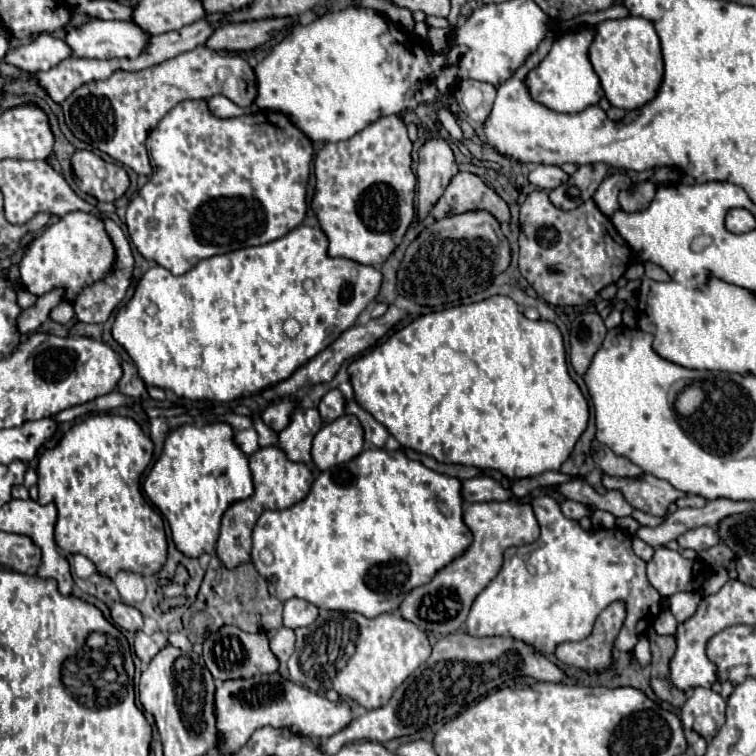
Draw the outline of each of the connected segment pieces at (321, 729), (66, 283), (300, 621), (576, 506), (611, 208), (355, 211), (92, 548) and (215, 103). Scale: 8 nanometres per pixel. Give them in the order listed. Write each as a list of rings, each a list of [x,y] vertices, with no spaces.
[[[279,673],[257,675],[251,679],[233,679],[223,681],[215,693],[215,713],[217,713],[217,731],[221,739],[217,751],[221,755],[235,755],[261,727],[289,729],[299,737],[309,739],[327,739],[341,731],[351,721],[351,709],[345,701],[329,701],[289,679],[283,679]]]
[[[71,211],[39,235],[21,259],[21,281],[29,293],[41,297],[49,289],[65,289],[65,301],[75,303],[81,289],[103,281],[115,269],[117,253],[103,227],[103,221],[83,211]]]
[[[289,599],[285,601],[285,609],[283,609],[283,625],[289,629],[307,627],[317,619],[317,615],[319,615],[317,607],[311,605],[309,601]]]
[[[563,501],[561,503],[561,513],[565,515],[565,517],[569,517],[569,519],[581,519],[581,517],[589,517],[591,515],[591,509],[587,507],[587,505],[583,505],[583,503],[575,503],[575,501]]]
[[[613,173],[611,177],[605,177],[605,181],[599,185],[599,189],[593,195],[593,201],[597,203],[597,207],[607,217],[611,217],[619,209],[619,201],[617,201],[619,191],[621,189],[629,189],[629,187],[633,187],[633,181],[627,175]]]
[[[389,115],[389,117],[381,117],[377,119],[375,123],[371,123],[367,129],[363,129],[361,133],[357,133],[355,137],[347,139],[347,141],[339,141],[339,143],[327,143],[323,149],[317,151],[315,155],[315,195],[313,195],[313,203],[311,203],[311,209],[315,211],[317,219],[319,219],[319,225],[323,229],[323,233],[327,235],[329,239],[329,257],[345,257],[345,259],[351,259],[351,261],[357,261],[357,263],[363,263],[363,265],[371,265],[371,267],[379,267],[381,263],[385,263],[385,259],[397,249],[397,245],[403,241],[403,235],[405,231],[409,229],[411,221],[413,221],[413,215],[415,215],[415,205],[413,205],[413,199],[415,199],[415,185],[417,185],[417,177],[413,175],[411,171],[411,141],[407,137],[407,127],[405,123],[397,117],[397,115]]]
[[[91,415],[87,417],[85,421],[73,425],[69,431],[63,433],[63,437],[59,439],[59,443],[51,449],[45,449],[39,457],[39,467],[37,467],[37,488],[38,488],[38,503],[55,503],[57,505],[57,523],[55,523],[55,543],[59,545],[59,549],[63,553],[69,553],[69,555],[75,555],[75,553],[81,553],[85,557],[89,557],[101,575],[107,575],[107,577],[113,577],[117,571],[135,571],[135,573],[141,573],[141,575],[153,575],[161,569],[161,565],[165,563],[167,559],[167,539],[165,539],[165,527],[163,527],[163,519],[161,515],[143,499],[141,489],[139,489],[139,481],[145,472],[149,464],[153,459],[153,441],[147,437],[144,431],[141,431],[141,427],[131,419],[131,417],[121,417],[121,415]]]
[[[223,95],[211,97],[207,101],[207,105],[209,105],[209,111],[213,113],[213,117],[219,117],[219,119],[229,119],[229,117],[239,117],[243,113],[251,113],[251,109],[241,109]]]

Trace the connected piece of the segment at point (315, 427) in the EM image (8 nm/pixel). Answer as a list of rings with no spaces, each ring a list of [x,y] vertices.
[[[299,407],[293,413],[291,423],[279,433],[279,447],[287,453],[287,457],[291,461],[309,463],[311,461],[311,443],[319,429],[321,429],[319,411]]]

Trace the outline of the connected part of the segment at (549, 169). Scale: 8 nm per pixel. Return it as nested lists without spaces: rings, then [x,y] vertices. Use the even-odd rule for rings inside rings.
[[[537,165],[531,169],[529,173],[529,181],[545,191],[551,191],[559,185],[563,185],[569,179],[569,175],[565,171],[561,171],[561,167],[555,165]]]

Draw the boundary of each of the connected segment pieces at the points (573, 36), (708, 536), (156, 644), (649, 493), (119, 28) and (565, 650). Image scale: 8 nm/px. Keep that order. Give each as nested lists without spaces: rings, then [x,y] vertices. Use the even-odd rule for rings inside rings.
[[[589,27],[567,31],[555,39],[547,57],[537,65],[537,69],[531,69],[529,77],[525,79],[525,83],[529,85],[529,93],[537,103],[557,113],[581,113],[581,109],[599,103],[599,99],[603,97],[603,89],[587,57],[591,39],[593,31]]]
[[[697,527],[697,529],[691,529],[687,533],[683,533],[677,543],[683,547],[683,549],[695,549],[695,551],[703,551],[703,549],[709,549],[713,545],[717,545],[717,527]]]
[[[137,631],[135,633],[135,653],[137,657],[143,661],[143,663],[149,663],[151,657],[155,653],[159,653],[159,649],[167,643],[167,637],[165,633],[157,631],[153,635],[145,635],[143,631]]]
[[[649,473],[635,477],[635,479],[621,479],[621,477],[603,475],[603,485],[607,489],[619,489],[633,509],[641,509],[641,511],[651,513],[655,517],[665,517],[667,507],[675,499],[685,497],[683,491],[677,491],[667,481],[653,477]]]
[[[89,21],[81,27],[71,27],[65,33],[65,43],[71,49],[73,57],[89,57],[89,59],[113,59],[113,57],[137,57],[141,49],[147,45],[149,35],[141,31],[135,23],[127,21]]]
[[[613,601],[595,621],[593,633],[579,643],[561,643],[555,657],[575,669],[589,673],[603,673],[613,669],[615,639],[625,623],[627,607],[623,601]]]

